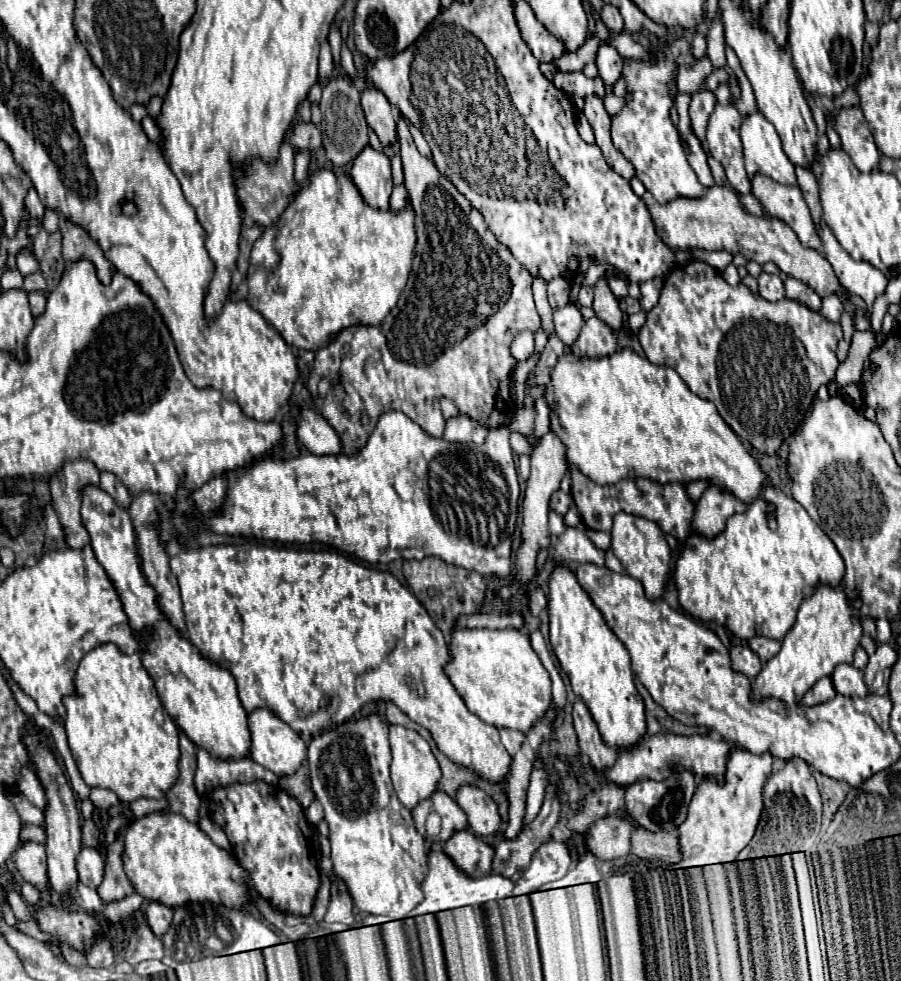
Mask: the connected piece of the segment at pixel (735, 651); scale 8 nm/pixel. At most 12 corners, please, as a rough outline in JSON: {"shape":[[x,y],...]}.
{"shape":[[746,645],[730,649],[732,671],[754,679],[762,667]]}

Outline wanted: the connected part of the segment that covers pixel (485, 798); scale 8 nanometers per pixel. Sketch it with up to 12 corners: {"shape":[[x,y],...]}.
{"shape":[[472,785],[458,789],[456,803],[476,835],[498,831],[496,803]]}

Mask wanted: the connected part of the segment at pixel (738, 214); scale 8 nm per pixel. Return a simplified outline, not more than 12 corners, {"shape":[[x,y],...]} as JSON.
{"shape":[[736,191],[658,205],[670,249],[774,261],[820,297],[848,297],[832,265],[780,219],[744,213]]}

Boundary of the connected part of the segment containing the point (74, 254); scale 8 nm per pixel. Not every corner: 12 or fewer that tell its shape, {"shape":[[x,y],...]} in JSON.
{"shape":[[64,225],[64,259],[92,259],[100,281],[112,277],[112,263],[88,231]]}

